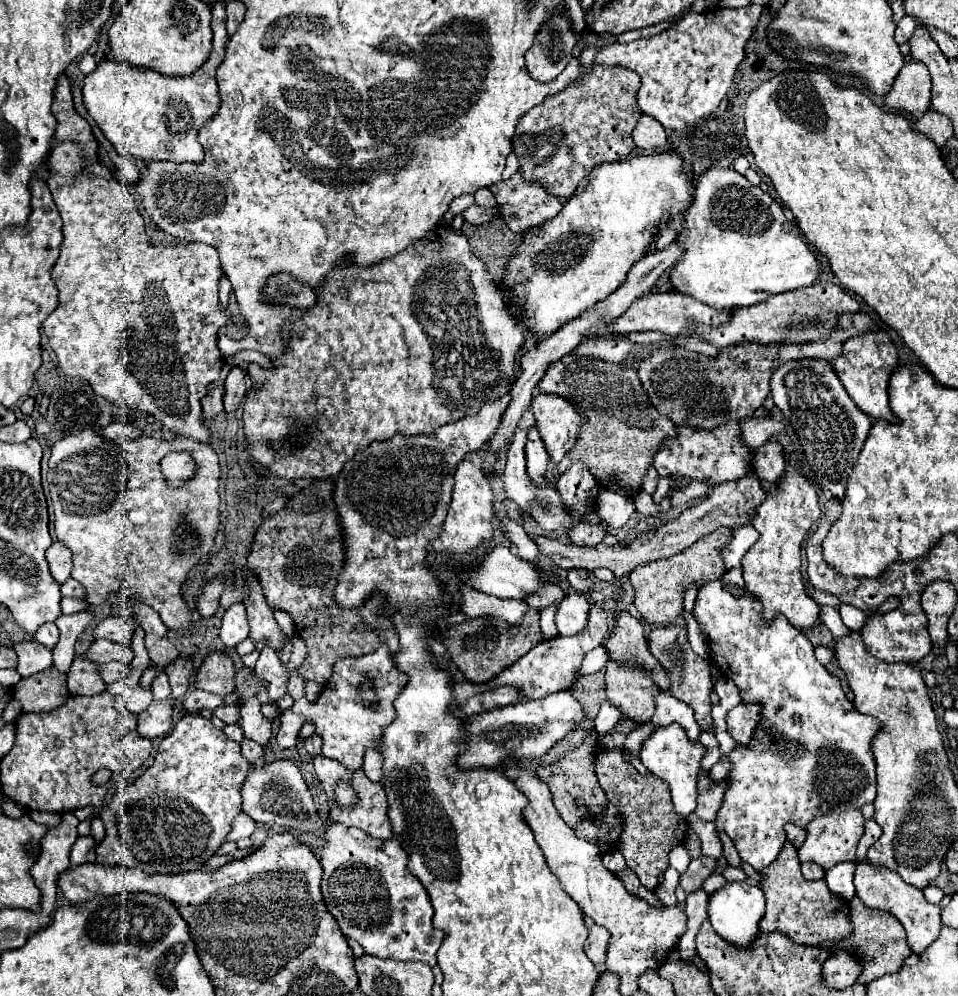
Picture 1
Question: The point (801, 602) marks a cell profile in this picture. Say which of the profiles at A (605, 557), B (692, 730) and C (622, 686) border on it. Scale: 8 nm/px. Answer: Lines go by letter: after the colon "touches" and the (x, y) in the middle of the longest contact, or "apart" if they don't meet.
A: touches (756, 506)
B: apart
C: apart

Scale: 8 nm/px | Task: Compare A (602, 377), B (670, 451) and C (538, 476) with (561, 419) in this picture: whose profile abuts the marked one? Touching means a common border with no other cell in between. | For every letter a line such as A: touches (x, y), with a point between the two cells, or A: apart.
A: touches (576, 412)
B: apart
C: touches (543, 442)

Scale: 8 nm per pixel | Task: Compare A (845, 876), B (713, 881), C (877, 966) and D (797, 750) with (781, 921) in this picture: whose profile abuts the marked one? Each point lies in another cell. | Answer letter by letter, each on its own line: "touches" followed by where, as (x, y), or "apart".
A: touches (833, 892)
B: apart
C: touches (851, 923)
D: touches (773, 860)

